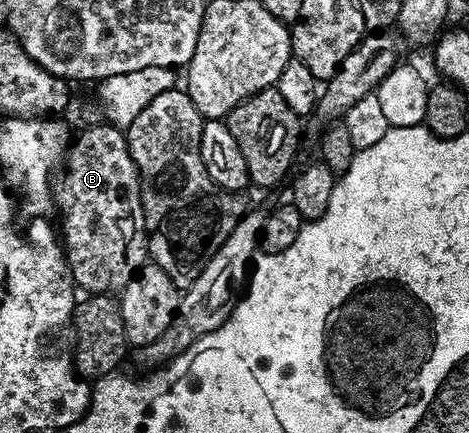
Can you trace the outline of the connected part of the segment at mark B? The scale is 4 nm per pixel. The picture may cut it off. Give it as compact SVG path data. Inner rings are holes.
M98 122L82 129L83 133L76 135L72 139L69 147L65 152L65 164L67 160L67 173L60 178L59 184L57 180L57 187L53 192L53 200L57 205L57 212L63 215L63 240L62 243L65 245L65 255L67 257L67 264L71 267L71 276L75 279L76 285L80 289L85 290L84 293L96 294L96 293L108 293L108 294L119 294L122 293L125 285L135 277L135 273L143 267L144 264L148 263L149 260L149 249L147 247L147 223L143 217L143 190L139 186L139 171L137 166L133 162L131 157L131 151L127 145L127 138L124 129L115 127L110 122Z

